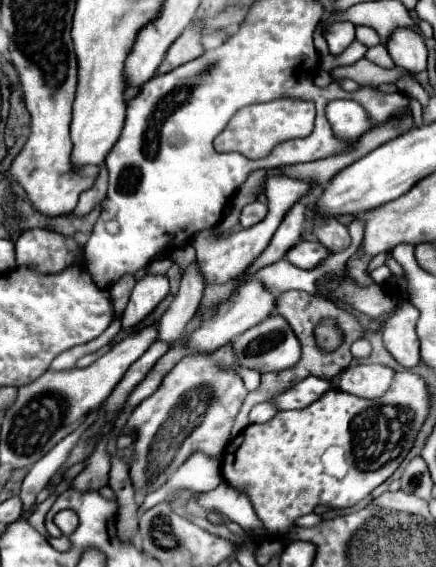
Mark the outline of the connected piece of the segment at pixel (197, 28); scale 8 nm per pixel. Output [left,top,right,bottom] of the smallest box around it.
[156,23,204,75]

